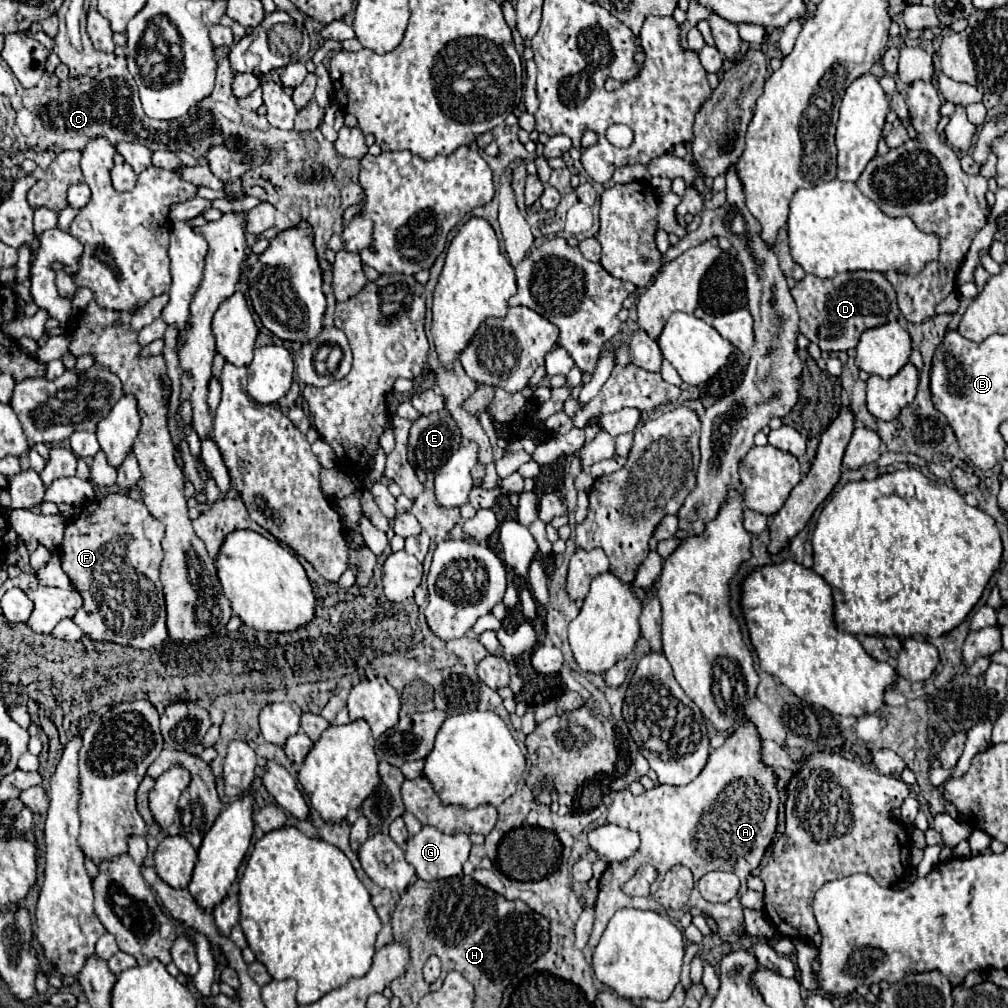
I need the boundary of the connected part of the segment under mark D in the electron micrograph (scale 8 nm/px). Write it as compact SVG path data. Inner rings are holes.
M843 272L827 280L807 274L795 284L791 296L799 310L799 334L823 352L849 352L857 348L865 330L901 320L895 288L879 272Z

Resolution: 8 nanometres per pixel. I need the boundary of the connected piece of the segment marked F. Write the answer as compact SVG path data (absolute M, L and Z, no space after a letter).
M107 494L93 504L85 506L81 514L65 526L63 542L59 544L61 566L71 584L83 598L81 610L73 622L95 642L115 642L133 648L155 648L167 640L165 628L165 600L159 582L159 566L163 560L161 540L165 526L149 514L143 502L133 500L129 494Z

